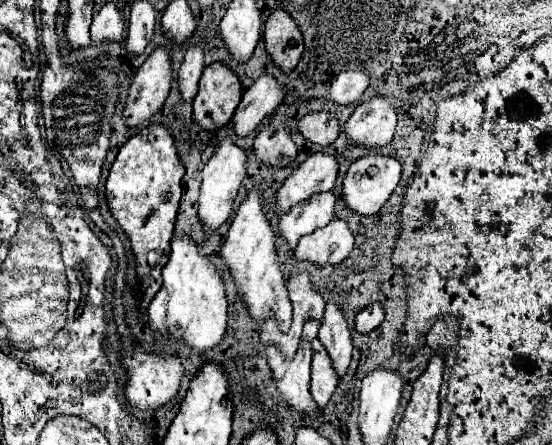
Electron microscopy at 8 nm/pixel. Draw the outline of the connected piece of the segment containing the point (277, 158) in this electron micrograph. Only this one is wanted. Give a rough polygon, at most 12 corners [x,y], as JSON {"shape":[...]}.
{"shape":[[278,110],[272,124],[254,138],[252,150],[268,168],[296,158]]}

